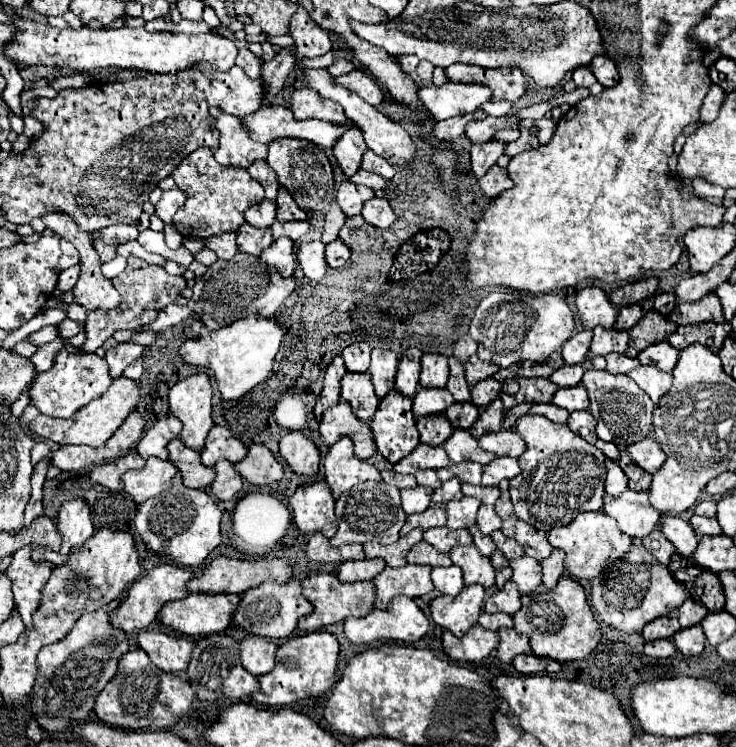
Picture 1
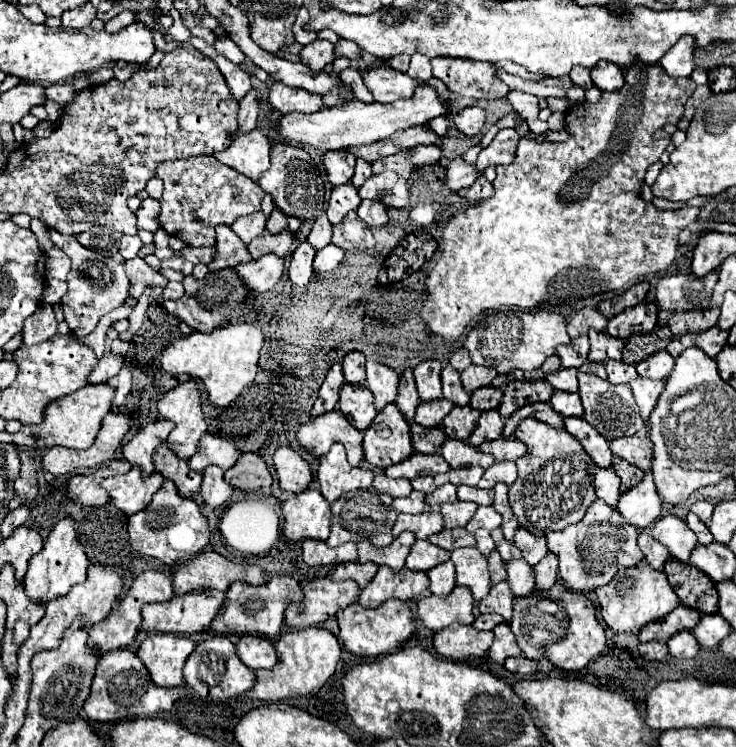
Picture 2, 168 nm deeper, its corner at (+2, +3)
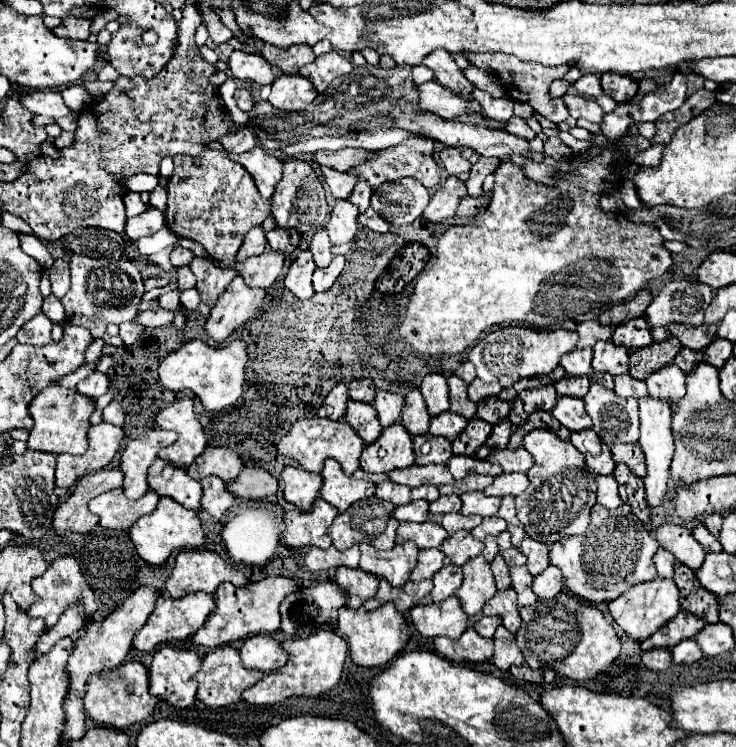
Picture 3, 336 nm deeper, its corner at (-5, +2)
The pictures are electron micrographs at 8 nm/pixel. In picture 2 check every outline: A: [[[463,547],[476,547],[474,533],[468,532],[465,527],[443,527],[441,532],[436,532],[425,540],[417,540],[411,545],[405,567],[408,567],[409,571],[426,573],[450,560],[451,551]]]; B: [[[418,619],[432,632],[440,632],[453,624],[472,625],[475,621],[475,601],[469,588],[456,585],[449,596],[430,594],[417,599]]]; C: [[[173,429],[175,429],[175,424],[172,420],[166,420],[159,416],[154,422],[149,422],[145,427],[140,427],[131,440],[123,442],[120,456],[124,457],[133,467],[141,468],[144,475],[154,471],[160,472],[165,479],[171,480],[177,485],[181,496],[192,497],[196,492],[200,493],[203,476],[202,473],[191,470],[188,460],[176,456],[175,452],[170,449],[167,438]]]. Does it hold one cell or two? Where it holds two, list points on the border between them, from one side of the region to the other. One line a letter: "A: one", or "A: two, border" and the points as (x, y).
A: two, border (425, 539), (443, 547), (450, 553)
B: one
C: two, border (166, 441), (162, 442), (152, 455), (154, 470)

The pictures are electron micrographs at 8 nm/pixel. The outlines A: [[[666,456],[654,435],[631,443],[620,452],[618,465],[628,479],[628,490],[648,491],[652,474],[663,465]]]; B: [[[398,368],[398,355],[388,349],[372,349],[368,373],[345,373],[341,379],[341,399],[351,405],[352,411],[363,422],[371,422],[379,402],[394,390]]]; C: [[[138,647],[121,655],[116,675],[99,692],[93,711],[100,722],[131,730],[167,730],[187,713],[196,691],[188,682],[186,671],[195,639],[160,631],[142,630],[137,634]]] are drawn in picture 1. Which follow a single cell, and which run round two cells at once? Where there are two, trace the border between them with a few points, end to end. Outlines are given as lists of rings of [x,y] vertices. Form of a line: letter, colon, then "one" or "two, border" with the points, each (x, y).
A: two, border (623, 451), (638, 466), (651, 474)
B: two, border (368, 373), (374, 394), (379, 400)
C: two, border (137, 647), (162, 670), (174, 673), (178, 671), (185, 672)

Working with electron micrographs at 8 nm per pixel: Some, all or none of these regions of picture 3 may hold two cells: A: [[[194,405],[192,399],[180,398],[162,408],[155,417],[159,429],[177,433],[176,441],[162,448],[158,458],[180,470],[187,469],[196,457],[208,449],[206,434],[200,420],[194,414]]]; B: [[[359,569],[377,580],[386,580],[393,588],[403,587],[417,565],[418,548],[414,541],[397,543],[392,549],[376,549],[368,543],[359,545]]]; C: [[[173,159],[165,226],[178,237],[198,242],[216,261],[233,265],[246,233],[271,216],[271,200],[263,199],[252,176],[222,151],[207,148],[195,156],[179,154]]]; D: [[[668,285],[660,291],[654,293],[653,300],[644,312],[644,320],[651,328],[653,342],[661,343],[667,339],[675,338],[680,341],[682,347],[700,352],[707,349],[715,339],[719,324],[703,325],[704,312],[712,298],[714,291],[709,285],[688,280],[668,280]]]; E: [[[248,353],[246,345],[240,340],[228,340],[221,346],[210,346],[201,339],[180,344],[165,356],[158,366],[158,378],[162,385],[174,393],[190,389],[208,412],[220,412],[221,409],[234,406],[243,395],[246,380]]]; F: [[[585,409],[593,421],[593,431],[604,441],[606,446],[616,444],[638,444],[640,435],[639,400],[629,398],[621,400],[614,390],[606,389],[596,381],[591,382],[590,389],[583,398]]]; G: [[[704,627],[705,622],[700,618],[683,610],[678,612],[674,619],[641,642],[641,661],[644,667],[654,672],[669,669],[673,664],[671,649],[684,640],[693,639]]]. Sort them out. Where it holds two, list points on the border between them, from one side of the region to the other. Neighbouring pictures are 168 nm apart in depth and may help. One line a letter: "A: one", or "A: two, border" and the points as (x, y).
A: one
B: one
C: one
D: two, border (702, 325), (668, 323), (651, 328)
E: one
F: one
G: two, border (670, 650), (667, 648), (651, 648), (643, 652)

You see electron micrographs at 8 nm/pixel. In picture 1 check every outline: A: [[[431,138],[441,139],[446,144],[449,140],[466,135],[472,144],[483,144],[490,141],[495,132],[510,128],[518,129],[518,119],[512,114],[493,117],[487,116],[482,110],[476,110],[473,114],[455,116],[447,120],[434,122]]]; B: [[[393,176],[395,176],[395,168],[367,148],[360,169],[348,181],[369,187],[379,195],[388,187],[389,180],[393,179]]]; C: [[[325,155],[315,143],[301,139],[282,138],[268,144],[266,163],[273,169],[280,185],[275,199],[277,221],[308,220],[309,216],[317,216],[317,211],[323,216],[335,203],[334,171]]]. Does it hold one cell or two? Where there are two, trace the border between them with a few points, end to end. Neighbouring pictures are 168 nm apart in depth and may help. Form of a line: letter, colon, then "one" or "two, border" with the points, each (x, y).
A: two, border (486, 115), (482, 118), (472, 119), (464, 127), (465, 133)
B: two, border (360, 169), (370, 170), (388, 180)
C: two, border (280, 186), (285, 189), (298, 206), (310, 215)

